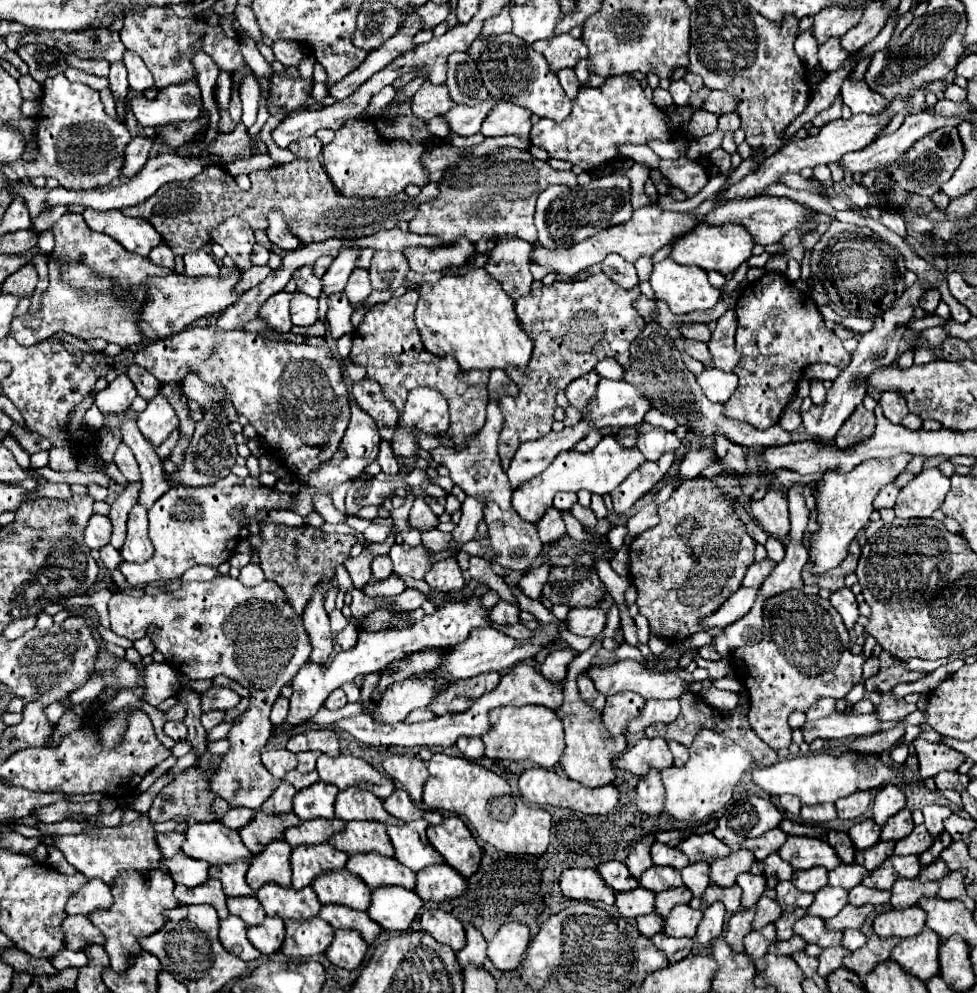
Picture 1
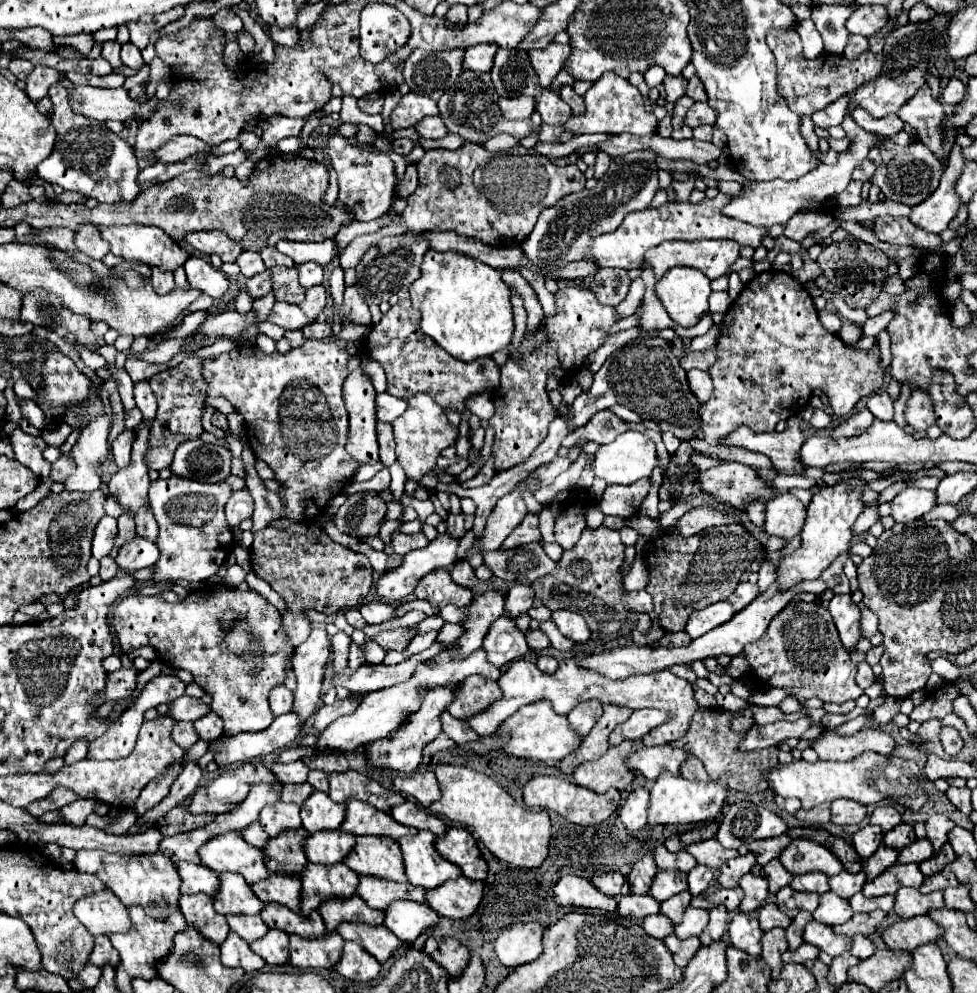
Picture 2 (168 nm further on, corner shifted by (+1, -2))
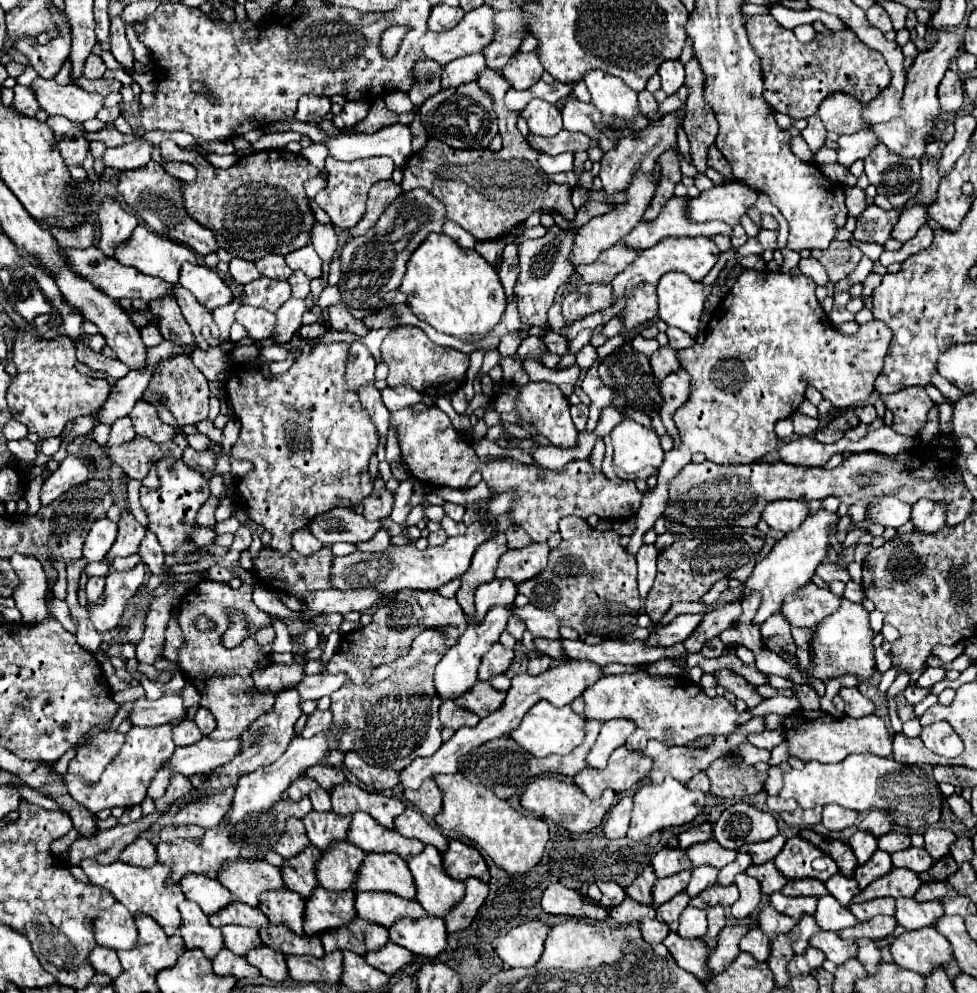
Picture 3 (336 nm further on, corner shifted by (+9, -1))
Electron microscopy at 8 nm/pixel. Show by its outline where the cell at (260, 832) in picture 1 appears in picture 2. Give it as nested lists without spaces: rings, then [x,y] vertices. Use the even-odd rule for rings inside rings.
[[[296,828],[296,830],[284,830],[284,832],[280,832],[278,836],[274,836],[274,838],[268,838],[266,840],[266,844],[264,844],[264,848],[262,848],[262,854],[264,854],[264,864],[266,864],[266,868],[268,868],[268,872],[284,872],[284,874],[298,874],[298,870],[302,870],[302,866],[306,866],[306,854],[302,854],[302,838],[306,838],[306,834],[310,834],[310,832],[306,832],[304,828]]]

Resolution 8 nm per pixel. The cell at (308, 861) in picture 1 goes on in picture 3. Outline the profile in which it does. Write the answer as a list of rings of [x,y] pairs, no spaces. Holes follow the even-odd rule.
[[[316,887],[312,897],[306,901],[304,931],[308,937],[326,933],[330,929],[340,929],[356,917],[354,893],[332,893]]]

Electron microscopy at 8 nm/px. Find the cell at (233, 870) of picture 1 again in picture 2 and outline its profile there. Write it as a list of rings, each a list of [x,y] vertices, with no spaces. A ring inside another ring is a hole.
[[[238,872],[220,874],[220,888],[214,896],[214,908],[220,914],[260,914],[264,902],[254,898],[250,886]]]

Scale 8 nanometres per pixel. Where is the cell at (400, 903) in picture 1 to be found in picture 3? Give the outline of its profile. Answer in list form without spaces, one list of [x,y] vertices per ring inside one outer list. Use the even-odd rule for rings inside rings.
[[[424,917],[422,921],[398,921],[398,925],[390,929],[392,943],[428,959],[434,959],[446,951],[446,937],[446,925],[438,917]]]

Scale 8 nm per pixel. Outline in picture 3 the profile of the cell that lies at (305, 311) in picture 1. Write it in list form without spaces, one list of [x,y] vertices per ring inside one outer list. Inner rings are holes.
[[[244,305],[236,311],[236,321],[246,329],[250,339],[262,341],[262,339],[270,337],[276,317],[274,317],[274,313],[270,313],[266,309],[256,309],[256,307]]]

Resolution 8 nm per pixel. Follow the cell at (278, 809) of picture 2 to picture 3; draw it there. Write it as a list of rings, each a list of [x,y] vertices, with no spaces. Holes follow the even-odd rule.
[[[288,819],[286,821],[286,833],[274,845],[274,851],[278,855],[282,855],[284,859],[292,859],[298,853],[302,853],[308,845],[310,845],[310,839],[306,837],[304,823],[300,819]]]

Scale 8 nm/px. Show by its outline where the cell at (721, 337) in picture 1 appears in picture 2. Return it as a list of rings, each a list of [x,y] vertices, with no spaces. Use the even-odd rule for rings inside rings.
[[[706,350],[706,352],[690,352],[686,354],[680,364],[684,370],[698,368],[698,370],[710,370],[712,364],[716,362],[716,350]]]

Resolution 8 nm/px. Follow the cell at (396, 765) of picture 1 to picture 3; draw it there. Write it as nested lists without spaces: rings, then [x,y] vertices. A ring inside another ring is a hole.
[[[426,781],[426,785],[422,785],[422,789],[418,789],[418,791],[404,789],[404,797],[410,803],[414,803],[414,807],[422,815],[436,817],[442,811],[442,793],[434,781]]]

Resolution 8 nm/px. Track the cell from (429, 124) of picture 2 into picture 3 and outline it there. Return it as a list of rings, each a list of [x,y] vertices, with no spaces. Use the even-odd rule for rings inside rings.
[[[390,125],[372,135],[338,133],[326,137],[322,143],[328,147],[328,155],[338,161],[388,155],[398,167],[402,167],[410,157],[410,139],[412,137],[408,125]]]

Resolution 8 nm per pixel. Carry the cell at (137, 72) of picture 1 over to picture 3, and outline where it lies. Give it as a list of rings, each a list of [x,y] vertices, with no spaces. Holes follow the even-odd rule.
[[[122,15],[112,17],[112,25],[110,25],[110,47],[112,47],[112,55],[116,57],[116,61],[124,67],[132,67],[134,65],[134,55],[130,49],[130,43],[126,39],[126,25]]]

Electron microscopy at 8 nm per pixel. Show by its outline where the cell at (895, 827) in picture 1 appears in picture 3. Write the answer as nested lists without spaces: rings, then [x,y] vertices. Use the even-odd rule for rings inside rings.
[[[886,833],[878,839],[878,849],[886,851],[886,853],[896,853],[896,851],[904,851],[910,847],[910,837],[902,835],[902,833]]]

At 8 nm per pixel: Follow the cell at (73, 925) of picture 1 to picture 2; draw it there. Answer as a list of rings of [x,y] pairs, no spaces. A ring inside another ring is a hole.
[[[96,936],[94,940],[94,948],[88,956],[88,962],[94,966],[104,966],[104,964],[118,964],[118,952],[114,950],[114,946],[110,944],[110,940],[106,936]]]

